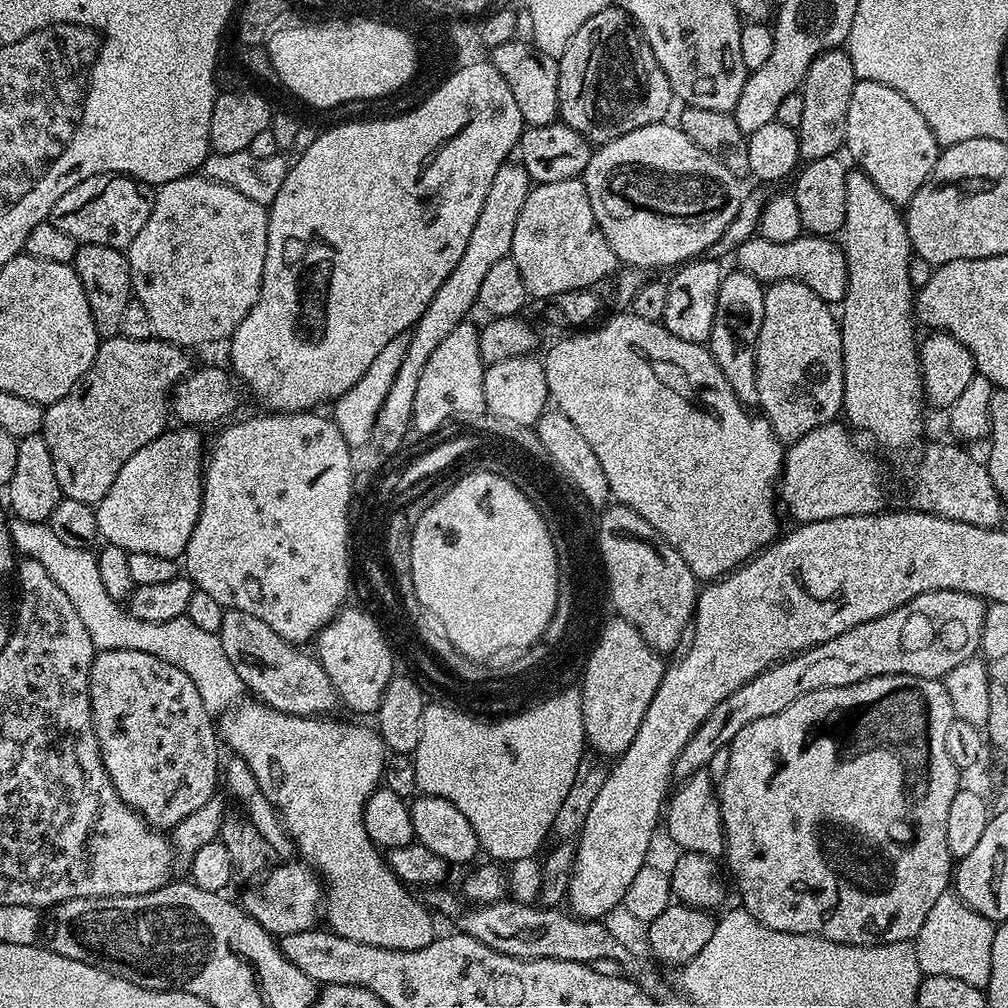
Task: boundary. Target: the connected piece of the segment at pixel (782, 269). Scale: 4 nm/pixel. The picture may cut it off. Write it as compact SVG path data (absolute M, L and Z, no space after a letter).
M757 234L738 246L734 259L739 271L750 274L765 285L779 280L797 280L810 286L810 290L814 290L814 294L818 294L829 306L839 305L848 292L848 263L844 249L835 239L827 236L801 234L794 238L794 242L770 242Z

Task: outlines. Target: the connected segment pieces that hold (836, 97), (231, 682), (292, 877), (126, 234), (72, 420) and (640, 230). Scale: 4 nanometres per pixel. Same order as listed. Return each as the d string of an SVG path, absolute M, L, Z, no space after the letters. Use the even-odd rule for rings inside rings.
M847 51L824 52L811 63L800 91L803 106L797 136L801 161L808 163L837 155L845 147L846 115L857 79Z
M13 519L9 523L8 533L12 535L17 553L24 552L20 554L27 559L42 562L46 574L50 574L50 578L58 582L58 587L74 605L78 619L86 625L90 642L94 642L97 650L142 650L142 654L154 654L162 658L162 662L178 666L187 674L190 682L198 686L202 702L213 714L223 712L245 695L245 686L238 678L234 666L230 666L230 658L226 658L226 650L222 650L222 642L217 633L198 630L198 626L194 626L194 622L184 616L170 622L142 622L125 609L123 612L121 605L112 600L102 586L101 575L98 574L97 553L78 546L66 546L66 542L61 542L47 523L35 524Z
M277 863L253 888L238 896L238 903L273 937L289 936L313 927L322 912L322 881L307 864Z
M107 172L78 182L74 190L66 190L52 207L51 221L58 230L70 234L80 244L101 244L121 250L128 244L150 218L154 196L145 185L127 174Z
M119 335L101 339L98 350L94 354L94 362L90 366L90 370L86 370L84 377L65 396L58 398L58 402L47 405L44 409L42 435L46 446L50 446L50 458L54 458L54 478L58 478L61 497L73 500L74 502L86 502L93 506L100 504L102 498L106 498L110 486L114 486L114 478L118 478L118 470L122 470L122 466L126 466L126 462L130 462L130 458L134 458L134 454L138 454L138 450L142 450L142 446L154 442L154 438L161 436L169 427L168 420L170 421L170 397L172 389L190 371L188 356L189 353L181 348L180 345L167 344L165 340L159 338L135 340L134 338L126 338Z
M661 122L659 124L635 128L634 130L630 130L630 134L622 134L610 141L609 144L599 145L593 151L590 162L586 166L582 177L586 186L586 194L590 198L590 206L594 210L596 224L602 230L602 234L610 246L610 250L614 250L616 259L621 265L633 264L636 268L669 267L668 269L671 269L673 266L683 266L689 261L703 257L707 253L708 248L718 242L719 236L723 234L723 231L734 222L735 215L738 214L739 207L742 205L746 195L745 189L740 189L740 184L742 184L741 177L730 174L730 170L726 170L726 166L722 166L722 162L710 158L710 154L706 154L706 150L694 146L694 142L690 142L690 138L686 138L684 131L675 123L668 123Z

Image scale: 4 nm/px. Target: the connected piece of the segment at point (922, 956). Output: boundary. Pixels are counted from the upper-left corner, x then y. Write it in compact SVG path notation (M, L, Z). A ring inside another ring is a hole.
M955 891L944 892L938 902L930 906L930 914L926 914L926 922L922 922L922 930L914 941L921 973L924 976L957 978L975 988L987 989L993 968L995 929L993 923L975 912Z

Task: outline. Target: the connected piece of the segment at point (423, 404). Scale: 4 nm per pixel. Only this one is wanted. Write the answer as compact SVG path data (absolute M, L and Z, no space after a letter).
M465 322L454 326L445 340L434 349L426 361L418 391L414 394L412 428L420 432L436 432L451 416L465 418L468 414L486 412L484 406L484 369L480 353L480 328Z

